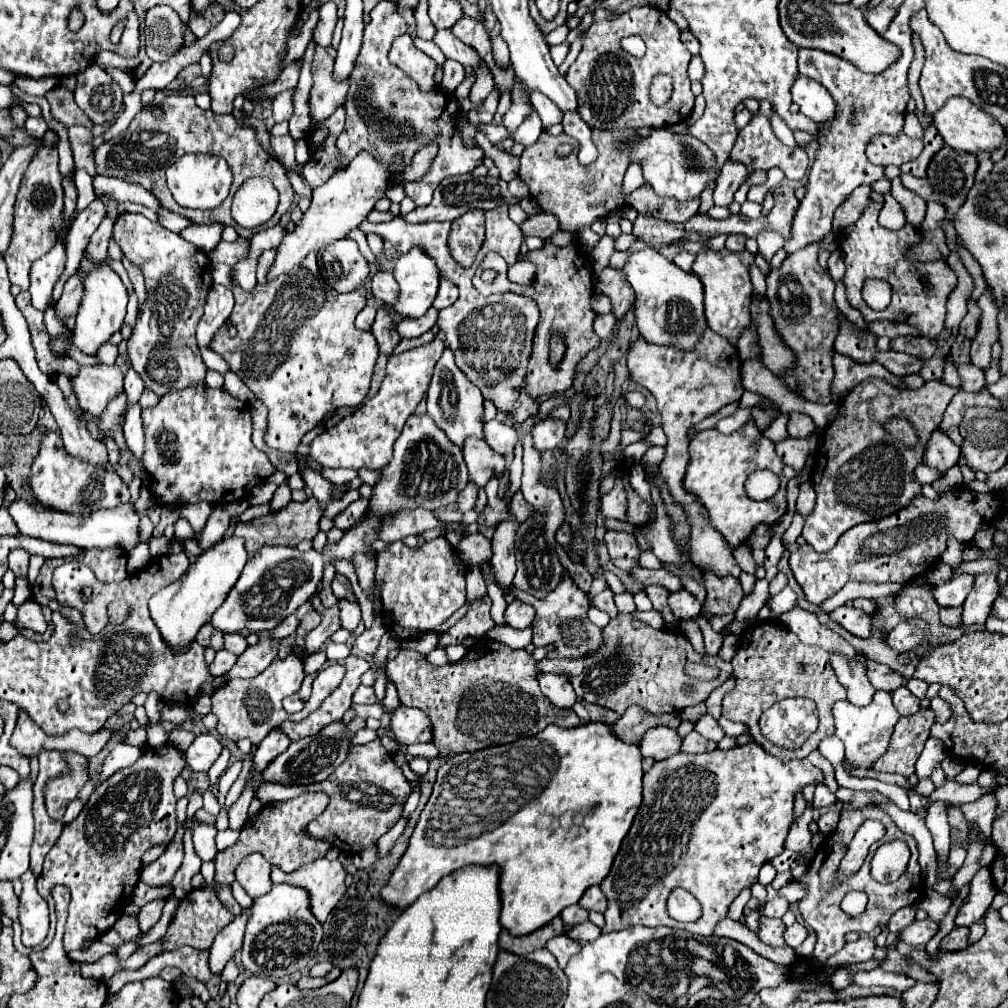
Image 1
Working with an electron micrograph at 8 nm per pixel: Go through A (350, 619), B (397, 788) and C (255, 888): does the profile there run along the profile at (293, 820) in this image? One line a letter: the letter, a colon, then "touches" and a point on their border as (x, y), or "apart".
A: apart
B: touches (312, 818)
C: touches (248, 855)

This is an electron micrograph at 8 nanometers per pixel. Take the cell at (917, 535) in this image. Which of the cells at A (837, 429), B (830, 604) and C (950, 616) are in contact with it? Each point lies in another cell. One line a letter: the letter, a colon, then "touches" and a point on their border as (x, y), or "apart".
A: touches (857, 525)
B: touches (861, 581)
C: apart

